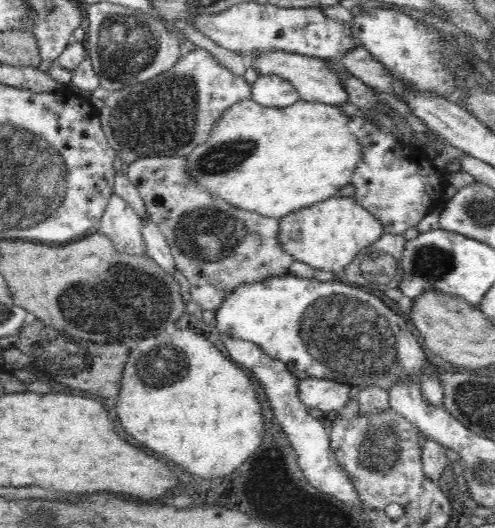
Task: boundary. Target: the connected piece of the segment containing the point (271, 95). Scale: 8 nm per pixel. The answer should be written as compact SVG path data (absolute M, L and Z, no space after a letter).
M276 75L259 76L252 84L251 99L262 106L282 108L298 102L300 96L294 86Z

